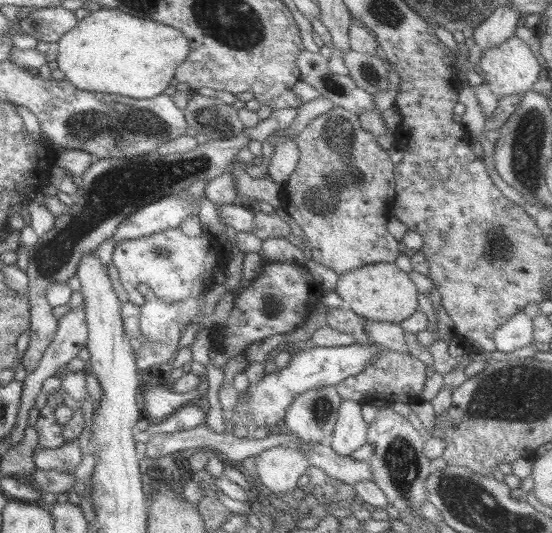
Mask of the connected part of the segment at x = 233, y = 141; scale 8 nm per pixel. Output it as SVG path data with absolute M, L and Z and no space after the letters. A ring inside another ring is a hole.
M239 133L237 136L229 139L215 140L210 139L204 143L197 144L195 148L185 151L185 153L173 154L158 154L151 150L149 153L137 155L129 158L107 158L98 159L81 173L81 188L74 196L74 200L69 206L69 211L63 215L54 217L54 227L38 237L38 243L27 249L27 267L24 272L27 276L26 293L29 299L29 342L27 348L21 354L20 363L25 373L31 372L39 363L43 350L49 345L56 329L57 320L51 314L51 306L45 300L45 289L49 287L49 283L63 283L72 277L77 269L77 263L84 256L93 254L96 248L111 234L115 232L115 228L123 219L135 210L157 201L169 195L181 192L188 185L199 179L210 180L217 175L221 175L229 165L234 165L233 157L247 147L249 137L245 133Z

